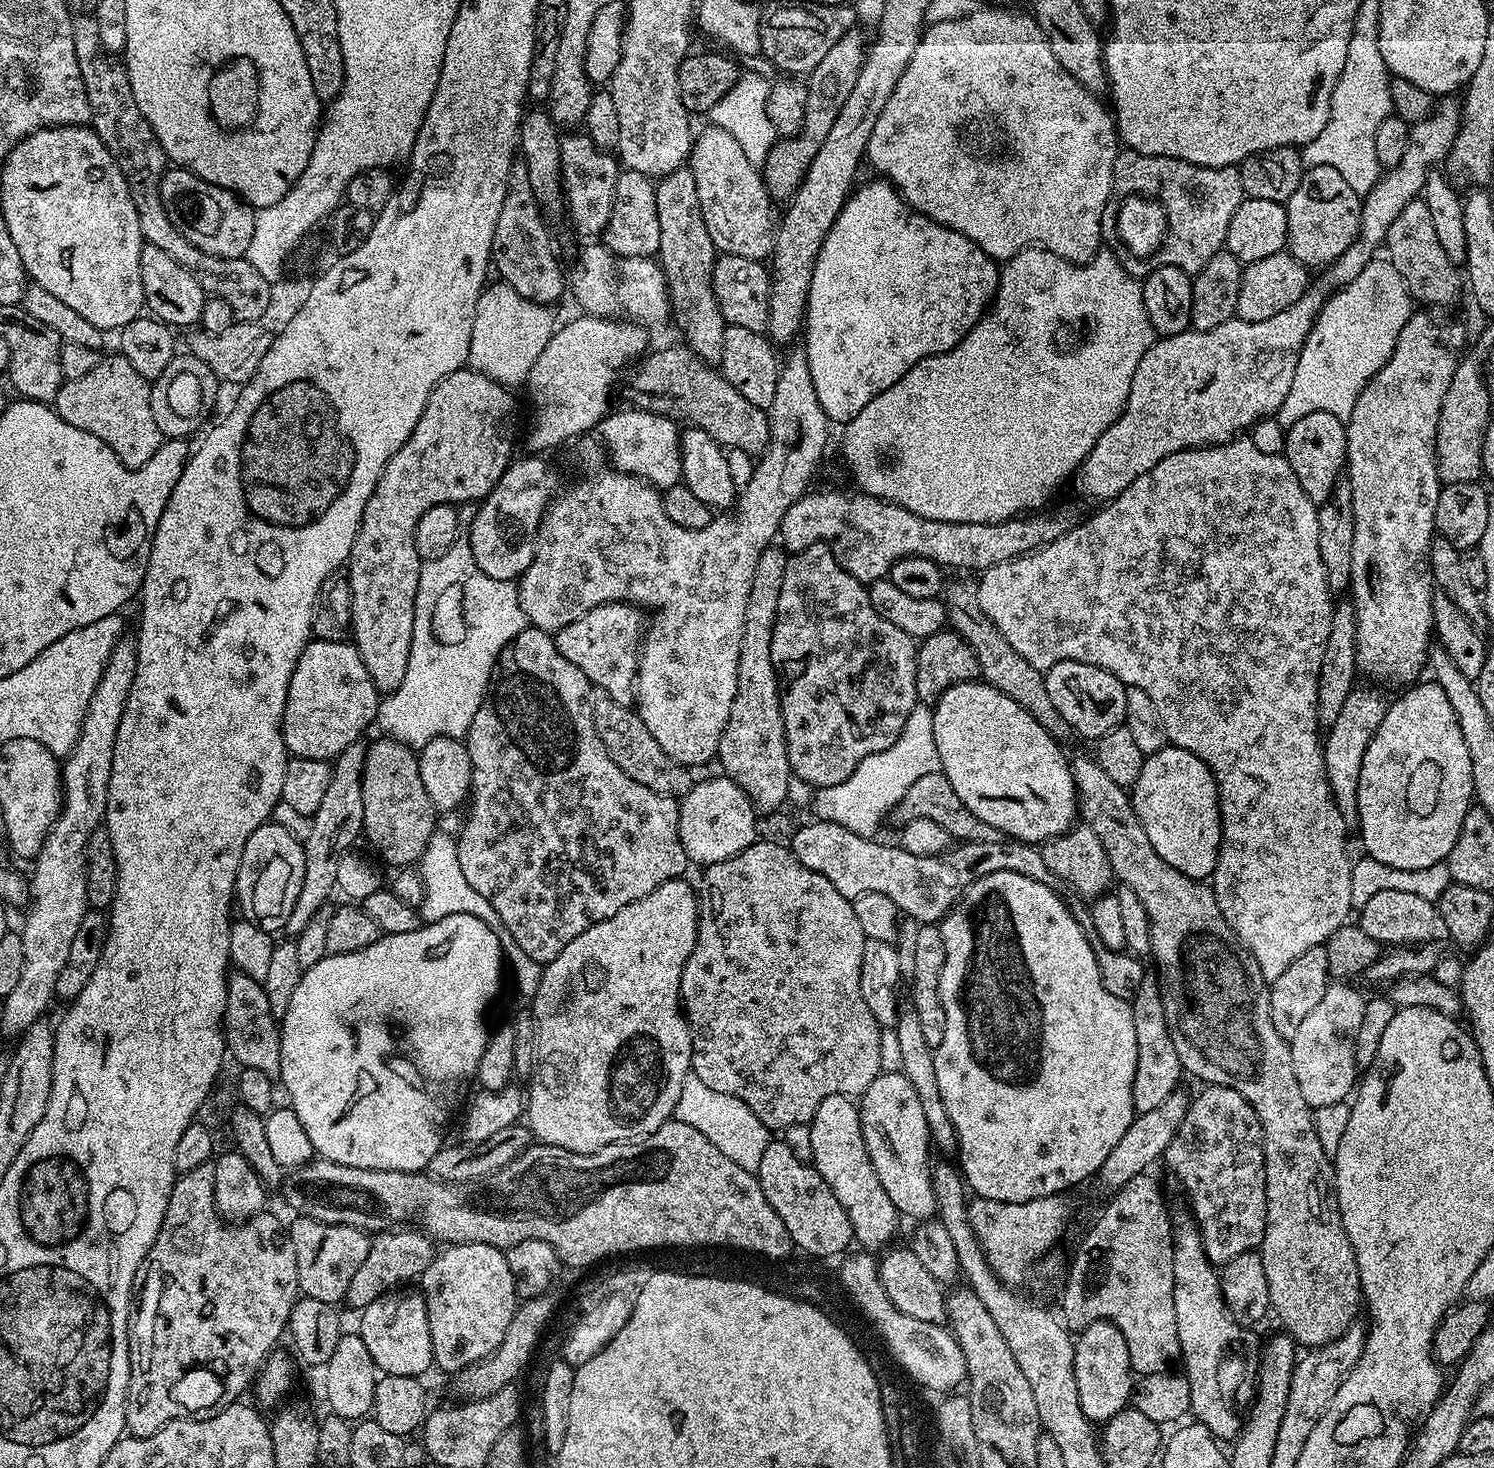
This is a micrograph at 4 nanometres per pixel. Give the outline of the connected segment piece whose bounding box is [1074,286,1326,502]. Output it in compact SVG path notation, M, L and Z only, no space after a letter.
M1309 286L1294 306L1286 306L1282 314L1266 318L1266 322L1246 322L1233 318L1214 326L1214 330L1198 332L1189 330L1182 334L1157 339L1142 354L1138 370L1134 370L1134 382L1130 382L1130 398L1126 398L1124 412L1094 442L1090 454L1074 476L1074 484L1084 496L1107 502L1122 494L1130 482L1146 474L1162 458L1187 448L1207 448L1210 444L1226 444L1266 420L1275 417L1290 394L1290 382L1294 382L1294 370L1298 358L1318 314L1324 309L1326 292Z

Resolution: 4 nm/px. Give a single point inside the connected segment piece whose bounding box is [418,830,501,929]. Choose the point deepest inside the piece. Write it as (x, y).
(447, 891)

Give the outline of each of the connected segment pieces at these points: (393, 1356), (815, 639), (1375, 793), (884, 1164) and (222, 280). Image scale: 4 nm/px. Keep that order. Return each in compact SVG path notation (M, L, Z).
M393 1290L387 1296L380 1296L370 1306L359 1313L360 1328L358 1335L366 1342L366 1350L370 1350L370 1358L374 1358L377 1369L384 1374L402 1374L403 1376L425 1375L424 1371L433 1367L432 1343L430 1342L430 1318L426 1310L426 1302L419 1291Z
M821 542L806 546L806 550L789 555L786 574L782 578L782 594L778 594L778 610L770 642L772 665L776 671L776 679L780 681L780 713L786 734L788 761L792 767L792 775L802 778L819 790L826 786L838 786L838 782L846 782L855 774L856 769L866 758L886 750L886 746L894 746L898 734L902 734L902 726L906 726L906 718L910 718L910 710L917 704L915 692L915 668L917 641L906 630L898 630L894 622L886 622L878 610L874 610L874 602L870 602L870 594L861 580L854 578L836 561L831 548Z
M1416 682L1411 685L1400 697L1389 703L1386 714L1382 718L1382 722L1378 726L1378 730L1374 734L1374 738L1370 738L1370 746L1366 746L1366 758L1362 758L1362 774L1358 774L1358 798L1356 799L1356 819L1358 821L1358 829L1360 828L1360 840L1364 843L1363 850L1370 859L1376 859L1378 862L1385 863L1388 868L1394 870L1426 870L1427 867L1434 866L1435 863L1447 861L1450 850L1454 850L1454 842L1458 842L1458 834L1462 830L1462 818L1466 818L1469 808L1473 807L1474 797L1472 795L1472 771L1470 770L1470 750L1466 750L1466 742L1462 742L1462 730L1458 726L1458 718L1454 714L1454 706L1450 706L1450 698L1446 698L1446 690L1442 690L1442 686L1438 686L1434 682Z
M901 1071L881 1072L880 1076L874 1078L874 1082L870 1082L870 1086L866 1086L866 1090L858 1097L858 1107L862 1138L866 1142L874 1174L878 1174L878 1182L882 1182L882 1190L886 1190L890 1202L894 1202L901 1217L908 1219L909 1216L912 1222L935 1217L936 1199L932 1185L934 1145L926 1126L926 1114L922 1114L922 1102L918 1102L918 1093L915 1092L914 1086L910 1086L910 1078L906 1078Z
M77 15L73 19L72 29L74 50L78 54L78 66L92 111L90 126L110 150L118 170L122 170L122 178L126 178L134 210L138 210L138 226L144 235L144 243L158 246L158 250L170 254L170 258L174 258L178 266L186 266L186 270L190 270L190 274L198 278L205 294L230 302L230 310L237 321L263 321L263 316L272 304L274 285L266 282L266 278L262 278L262 274L258 274L258 270L254 270L254 266L250 266L246 259L218 258L214 254L198 250L194 242L186 242L186 238L182 238L174 222L170 222L170 218L164 213L160 197L160 178L166 171L166 157L162 146L150 122L146 122L142 110L138 110L138 102L134 102L134 90L130 90L128 69L115 55L105 52L101 46L95 15L80 15L84 16Z

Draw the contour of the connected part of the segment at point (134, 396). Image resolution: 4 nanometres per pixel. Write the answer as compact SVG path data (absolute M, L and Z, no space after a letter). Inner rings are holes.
M113 354L105 355L94 370L82 374L82 378L65 380L58 390L54 407L57 414L70 422L70 426L78 426L78 430L102 438L127 468L141 468L154 458L162 443L158 422L154 422L154 410L150 406L151 397L150 381L142 378L124 356Z

